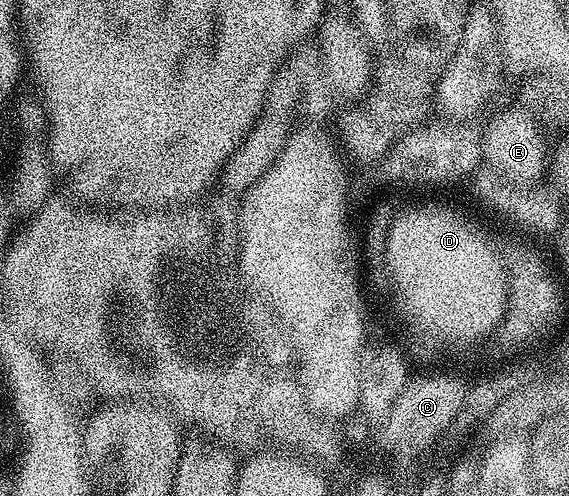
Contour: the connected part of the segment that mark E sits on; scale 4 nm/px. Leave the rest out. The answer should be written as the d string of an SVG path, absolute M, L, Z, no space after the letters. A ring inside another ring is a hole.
M517 107L518 109L502 109L490 122L486 125L486 130L481 130L482 139L482 160L489 168L493 169L506 181L513 181L516 185L533 186L535 183L543 180L544 174L548 169L548 149L546 153L546 141L544 130L537 117L525 107Z

